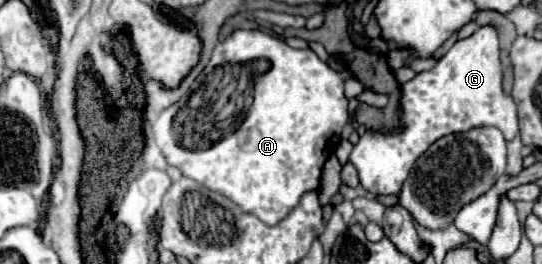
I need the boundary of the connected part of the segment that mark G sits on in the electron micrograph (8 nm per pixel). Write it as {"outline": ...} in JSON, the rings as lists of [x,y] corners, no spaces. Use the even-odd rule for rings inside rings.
{"outline":[[[479,26],[469,38],[457,40],[449,52],[437,60],[437,64],[431,70],[419,72],[415,78],[403,84],[403,98],[401,98],[401,122],[403,130],[399,134],[375,134],[365,132],[359,142],[353,146],[353,152],[349,156],[349,162],[355,166],[359,184],[371,194],[393,194],[399,196],[403,182],[407,180],[415,160],[439,138],[455,132],[467,132],[471,128],[479,126],[495,126],[503,132],[505,140],[511,142],[517,132],[517,106],[511,96],[503,94],[501,88],[503,70],[499,60],[499,42],[497,42],[497,30],[495,26]]]}

